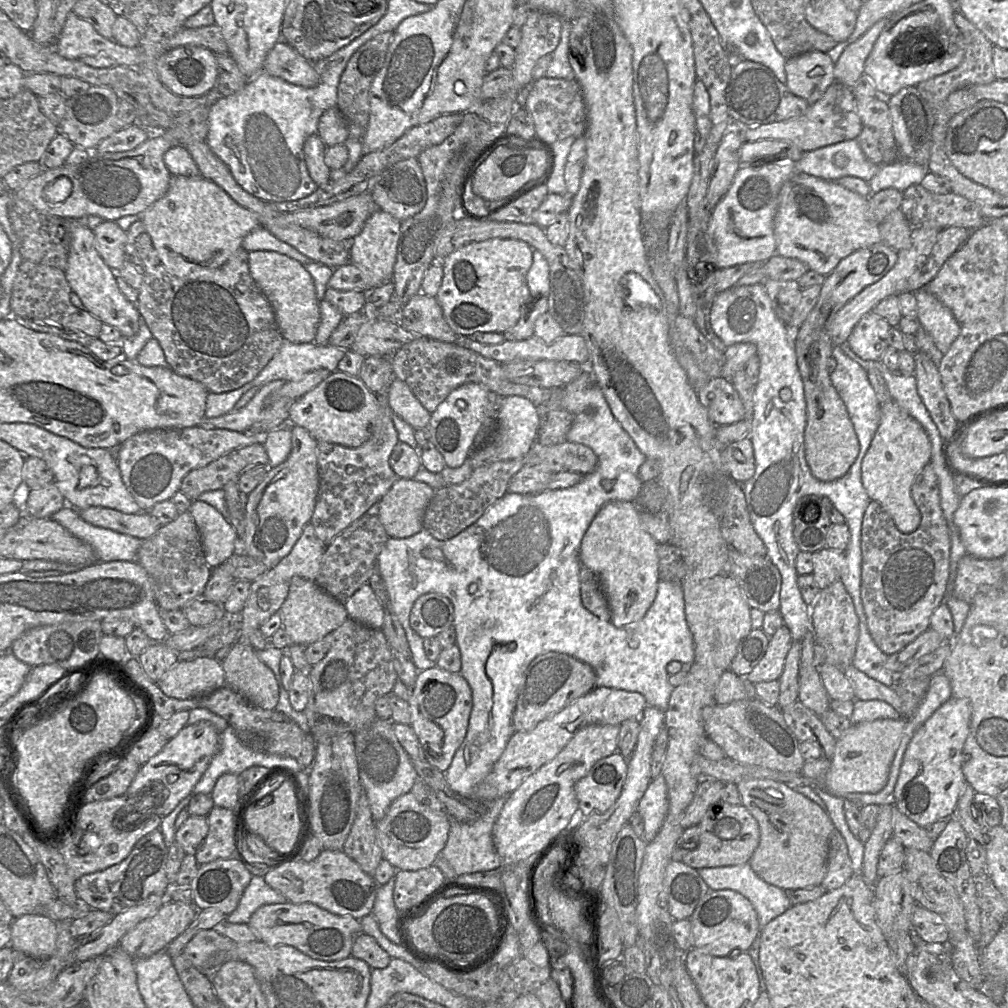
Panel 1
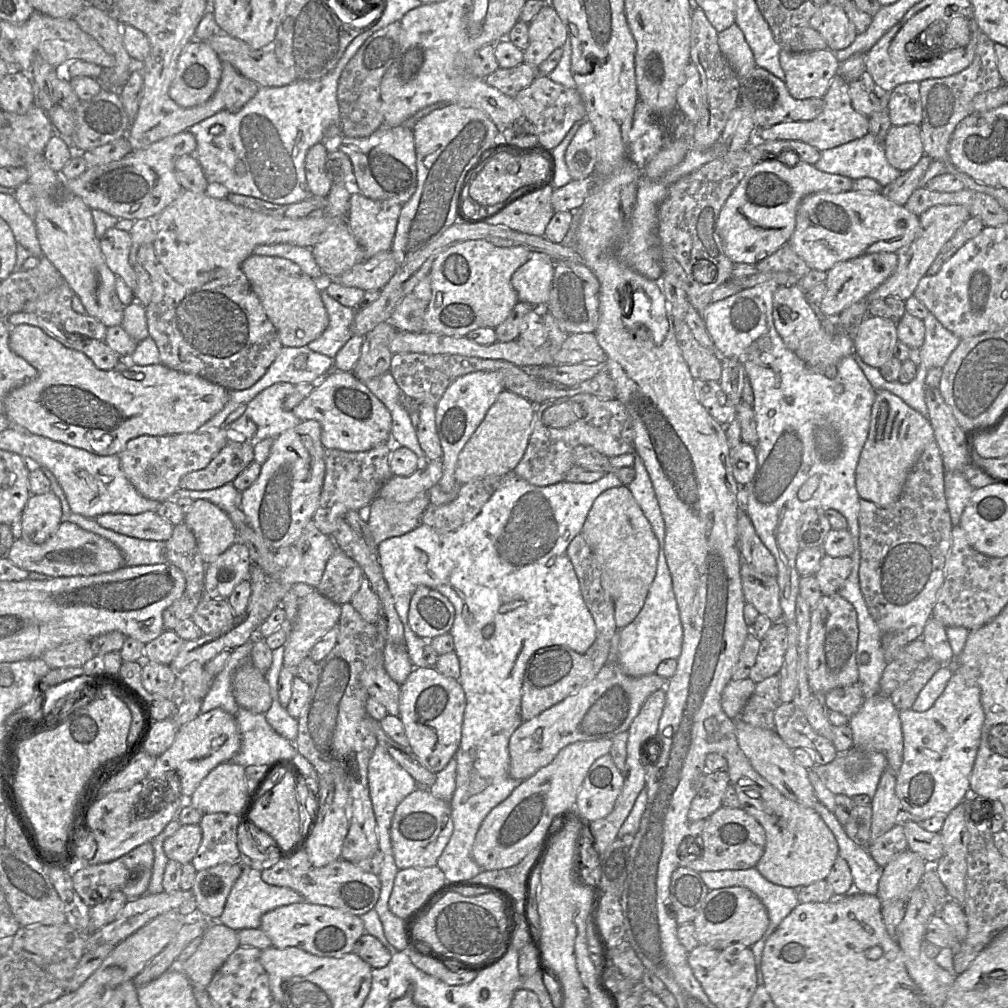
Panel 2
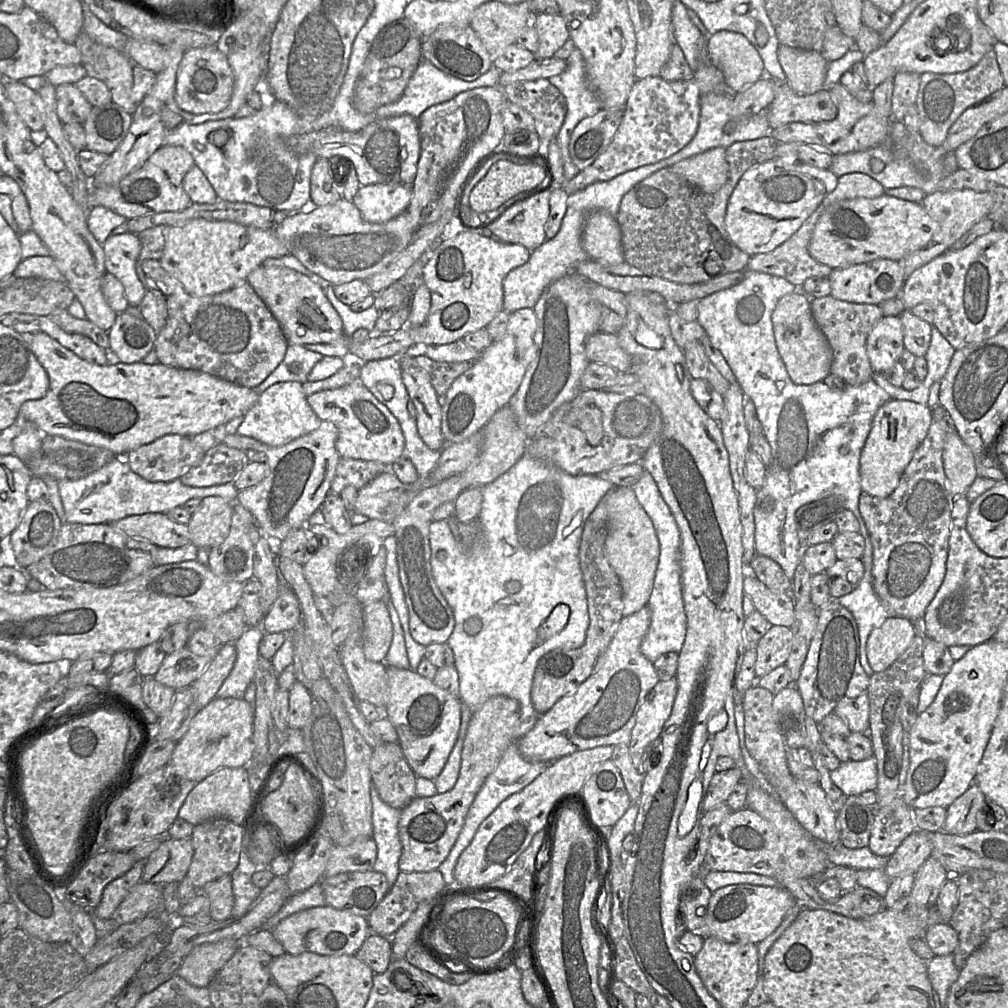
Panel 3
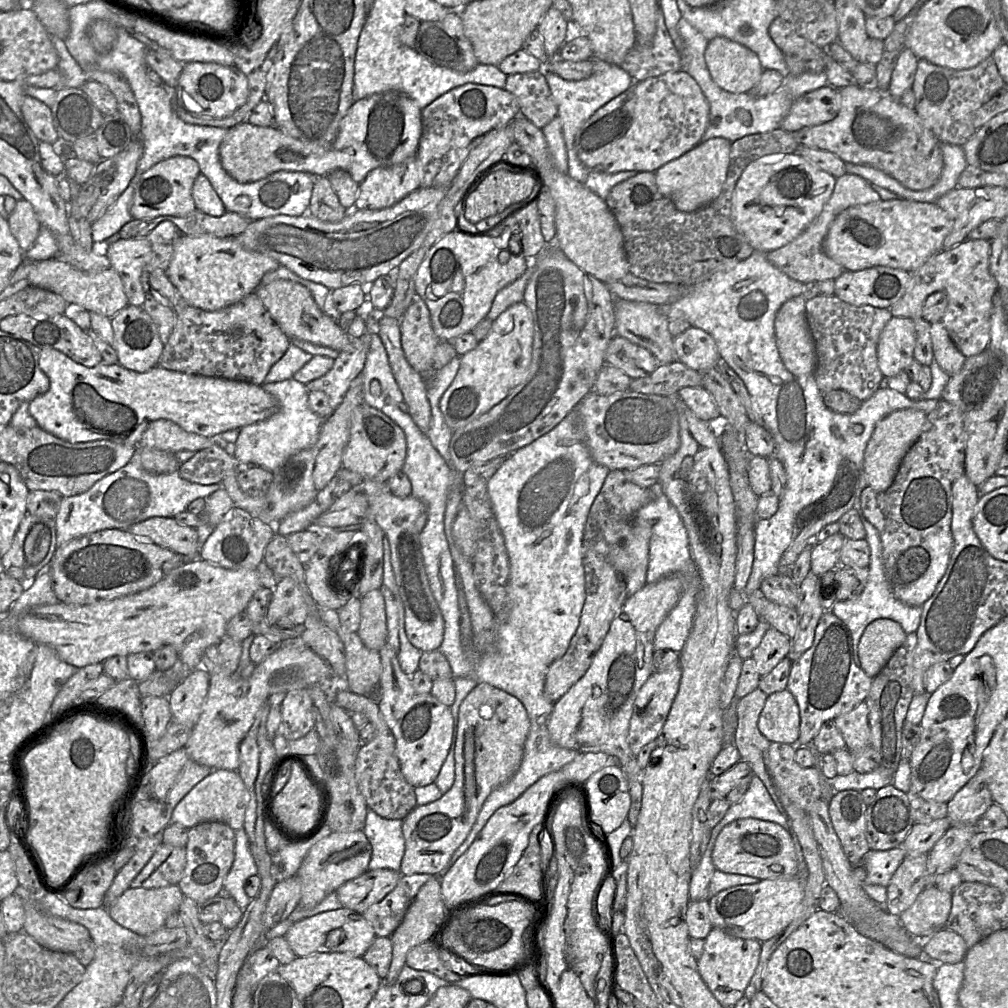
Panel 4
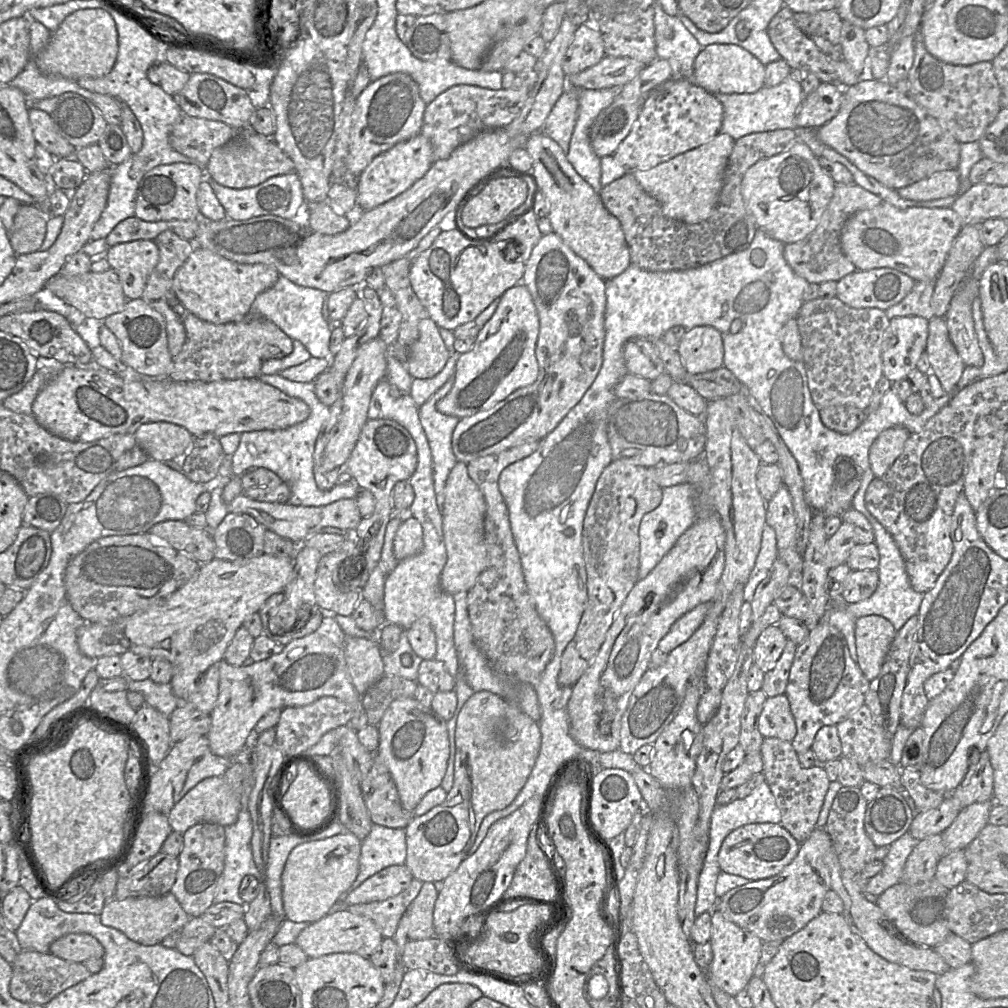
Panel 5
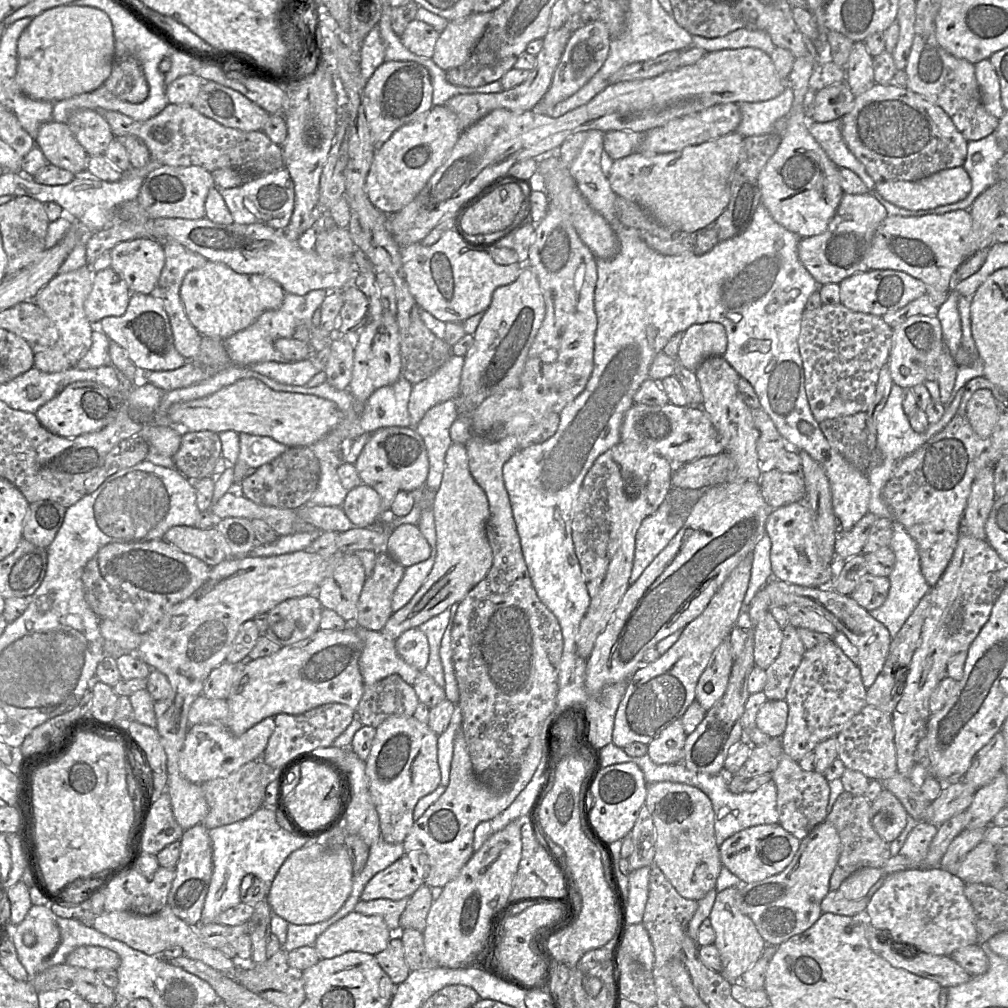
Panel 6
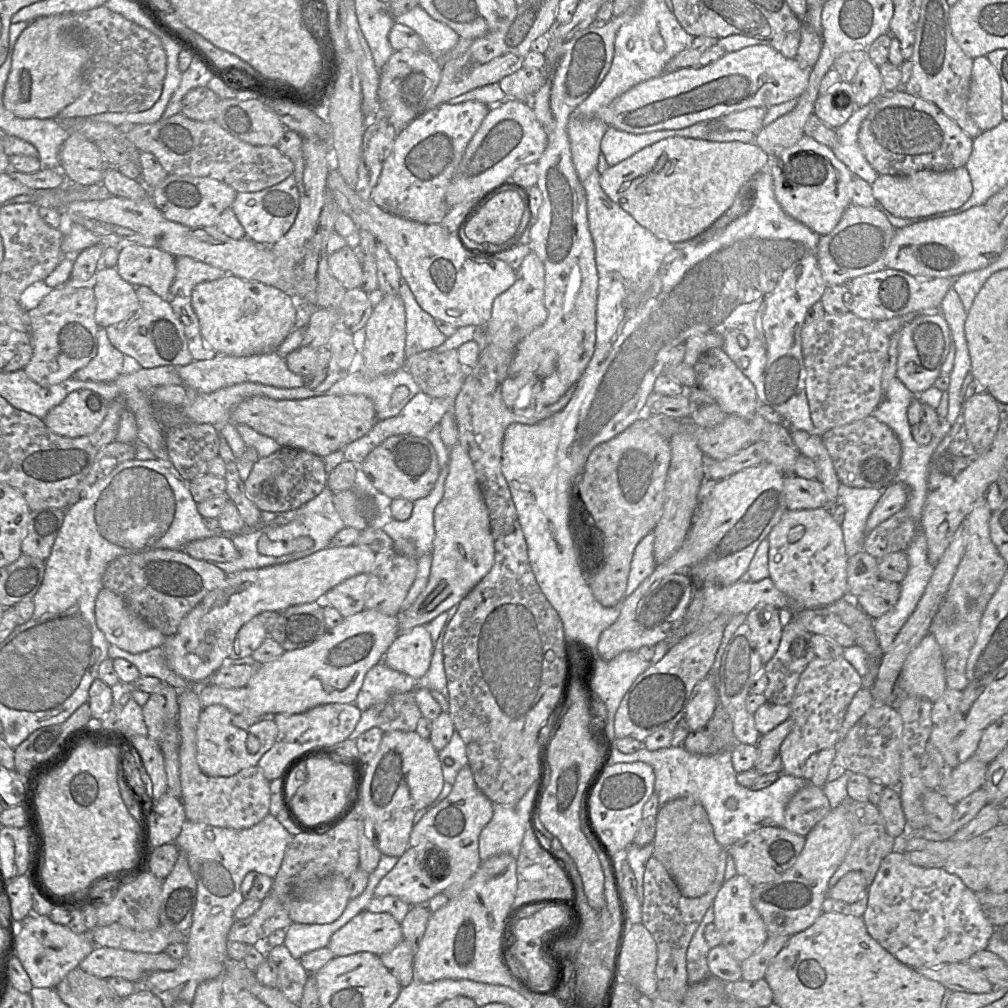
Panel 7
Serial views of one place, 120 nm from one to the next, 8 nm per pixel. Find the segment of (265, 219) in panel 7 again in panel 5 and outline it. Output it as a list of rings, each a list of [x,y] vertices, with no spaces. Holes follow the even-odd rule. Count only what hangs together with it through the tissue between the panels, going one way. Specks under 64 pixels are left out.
[[[295,173],[273,176],[263,183],[242,189],[234,189],[222,186],[206,175],[205,179],[210,183],[218,200],[225,209],[228,219],[247,220],[253,217],[274,215],[292,220],[299,207],[305,201],[299,176]]]

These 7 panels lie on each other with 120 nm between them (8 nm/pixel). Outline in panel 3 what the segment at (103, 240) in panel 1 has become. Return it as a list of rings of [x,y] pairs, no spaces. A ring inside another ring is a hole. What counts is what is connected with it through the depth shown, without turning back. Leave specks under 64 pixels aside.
[[[127,231],[110,235],[102,246],[106,272],[119,279],[129,305],[139,306],[145,289],[135,270],[136,260],[141,251],[141,242],[137,234]]]

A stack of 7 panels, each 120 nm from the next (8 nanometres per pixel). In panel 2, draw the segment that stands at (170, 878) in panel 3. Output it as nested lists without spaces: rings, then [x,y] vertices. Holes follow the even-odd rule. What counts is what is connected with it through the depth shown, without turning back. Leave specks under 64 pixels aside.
[[[199,824],[182,825],[172,836],[164,840],[163,849],[169,860],[184,865],[192,861],[201,840],[202,830]]]

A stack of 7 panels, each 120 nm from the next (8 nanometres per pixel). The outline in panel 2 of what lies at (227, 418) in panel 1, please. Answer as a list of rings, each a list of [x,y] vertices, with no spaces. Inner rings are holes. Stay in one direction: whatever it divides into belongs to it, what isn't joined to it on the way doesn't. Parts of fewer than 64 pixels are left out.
[[[279,382],[262,390],[229,427],[243,434],[247,440],[275,438],[295,427],[301,420],[283,407],[284,399],[294,391],[294,387],[291,383]]]

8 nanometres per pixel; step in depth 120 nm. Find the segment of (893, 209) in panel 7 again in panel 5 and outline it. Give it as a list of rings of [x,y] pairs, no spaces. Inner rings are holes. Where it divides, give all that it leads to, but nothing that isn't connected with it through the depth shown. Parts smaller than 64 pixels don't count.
[[[957,169],[936,172],[929,178],[897,189],[897,192],[902,198],[915,201],[957,196],[960,193],[959,173]]]

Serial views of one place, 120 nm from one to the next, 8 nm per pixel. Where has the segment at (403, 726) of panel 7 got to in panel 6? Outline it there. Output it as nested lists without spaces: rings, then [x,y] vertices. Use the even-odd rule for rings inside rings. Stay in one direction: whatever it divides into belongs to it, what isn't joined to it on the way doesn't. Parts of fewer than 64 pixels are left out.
[[[392,674],[373,685],[364,685],[356,717],[363,725],[377,728],[391,716],[414,716],[418,704],[413,685]]]

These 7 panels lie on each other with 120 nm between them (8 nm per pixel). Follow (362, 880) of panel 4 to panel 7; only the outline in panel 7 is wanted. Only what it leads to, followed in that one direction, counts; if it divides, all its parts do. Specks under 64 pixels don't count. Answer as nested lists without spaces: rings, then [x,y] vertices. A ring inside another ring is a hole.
[[[409,846],[392,870],[378,883],[374,897],[394,896],[410,906],[416,906],[426,904],[431,898],[441,894],[449,886],[448,869],[444,877],[433,880],[423,867],[426,863],[421,861],[414,847]]]

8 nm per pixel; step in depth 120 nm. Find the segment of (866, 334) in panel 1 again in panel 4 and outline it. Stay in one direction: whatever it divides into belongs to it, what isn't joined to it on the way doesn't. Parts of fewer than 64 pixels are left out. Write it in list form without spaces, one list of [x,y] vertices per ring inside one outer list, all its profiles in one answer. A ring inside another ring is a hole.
[[[894,317],[880,334],[877,346],[878,366],[883,377],[893,377],[912,363],[916,345],[914,320]]]

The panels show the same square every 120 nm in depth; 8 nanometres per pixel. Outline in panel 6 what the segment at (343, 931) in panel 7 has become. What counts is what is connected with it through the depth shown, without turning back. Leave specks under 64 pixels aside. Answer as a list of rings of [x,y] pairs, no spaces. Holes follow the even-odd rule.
[[[352,911],[327,928],[314,947],[321,959],[331,959],[348,951],[376,955],[387,948],[393,936],[381,916]]]

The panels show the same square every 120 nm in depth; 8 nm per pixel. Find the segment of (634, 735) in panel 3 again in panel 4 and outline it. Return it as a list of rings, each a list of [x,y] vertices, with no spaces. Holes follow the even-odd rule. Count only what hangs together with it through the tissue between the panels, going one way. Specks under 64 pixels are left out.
[[[677,662],[663,672],[652,673],[638,691],[633,704],[627,735],[627,742],[634,756],[638,755],[643,746],[651,741],[655,741],[657,738],[677,694],[681,674],[682,670],[679,662]]]

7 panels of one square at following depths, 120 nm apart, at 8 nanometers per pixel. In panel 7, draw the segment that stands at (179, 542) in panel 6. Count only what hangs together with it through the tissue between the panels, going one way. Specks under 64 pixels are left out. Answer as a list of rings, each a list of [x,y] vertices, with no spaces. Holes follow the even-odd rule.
[[[216,535],[194,540],[183,547],[183,551],[197,560],[207,562],[230,562],[239,557],[231,538]]]

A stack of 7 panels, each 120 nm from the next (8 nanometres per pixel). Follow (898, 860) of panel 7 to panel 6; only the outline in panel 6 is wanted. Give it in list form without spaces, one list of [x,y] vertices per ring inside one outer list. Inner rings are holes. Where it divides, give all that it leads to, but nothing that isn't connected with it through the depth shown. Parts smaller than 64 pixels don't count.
[[[942,867],[909,868],[886,874],[882,886],[867,904],[866,921],[895,948],[916,947],[919,952],[950,956],[961,947],[977,944],[975,913],[965,896],[965,886],[963,880]]]

